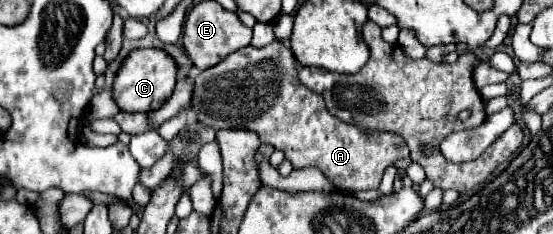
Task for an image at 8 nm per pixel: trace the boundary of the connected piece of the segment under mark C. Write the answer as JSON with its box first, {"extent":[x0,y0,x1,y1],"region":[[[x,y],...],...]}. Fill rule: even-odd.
{"extent":[113,49,177,113],"region":[[[135,49],[123,61],[115,77],[113,99],[121,111],[133,111],[133,113],[155,111],[171,97],[175,79],[177,79],[177,63],[169,53],[165,53],[163,49]]]}

